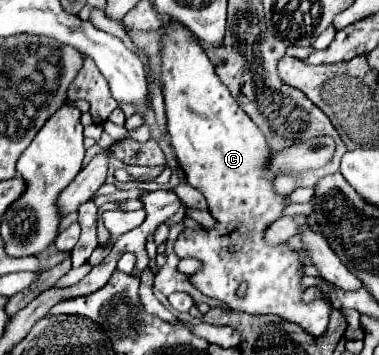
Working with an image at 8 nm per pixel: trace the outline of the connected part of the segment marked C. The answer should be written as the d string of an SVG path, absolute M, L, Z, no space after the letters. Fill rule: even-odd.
M174 20L164 24L164 34L160 38L160 64L162 64L160 74L162 74L162 92L166 104L170 144L176 152L178 164L186 172L188 184L204 194L208 208L218 222L212 230L186 228L176 240L176 254L180 258L198 258L204 264L204 268L192 276L194 286L202 290L206 296L222 300L232 310L248 314L276 314L280 318L300 324L312 336L320 336L326 330L330 306L324 300L302 304L300 294L304 292L304 288L300 288L300 266L302 266L300 256L286 244L278 244L272 248L264 242L264 230L276 218L282 216L282 208L286 206L284 196L272 190L274 174L264 170L266 160L272 152L266 146L264 134L252 124L252 120L242 112L234 96L230 96L230 90L218 80L214 64L206 56L194 32L190 32L184 24ZM240 282L248 284L244 296L238 296Z

